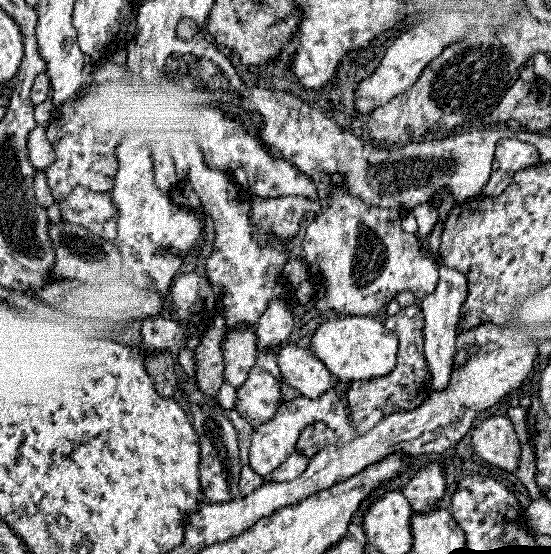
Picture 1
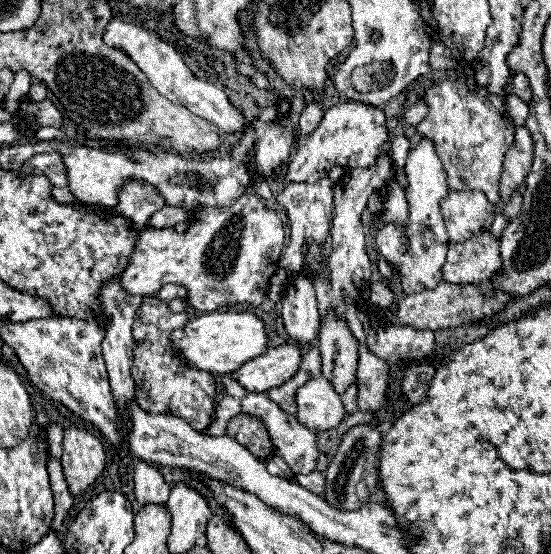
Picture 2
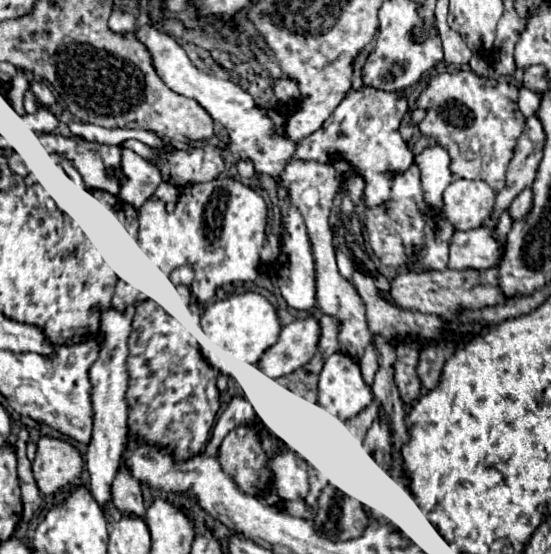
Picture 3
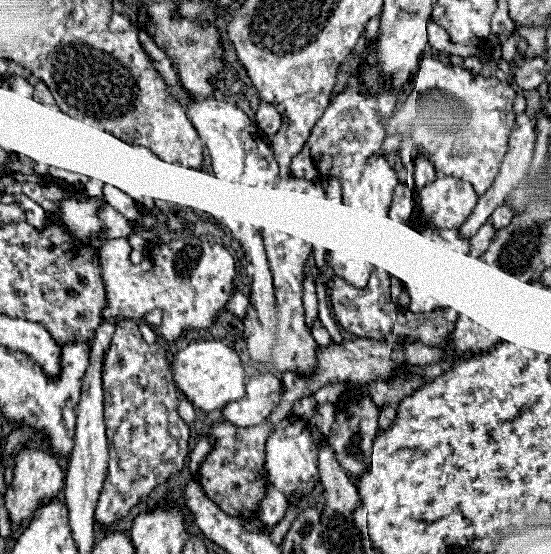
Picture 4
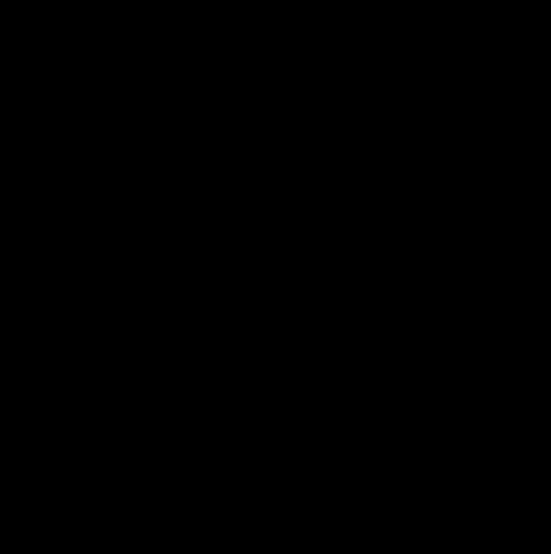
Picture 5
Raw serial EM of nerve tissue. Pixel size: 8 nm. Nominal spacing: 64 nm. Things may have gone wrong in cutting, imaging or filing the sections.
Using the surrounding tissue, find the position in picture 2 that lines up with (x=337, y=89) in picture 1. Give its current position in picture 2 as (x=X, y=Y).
(x=234, y=95)

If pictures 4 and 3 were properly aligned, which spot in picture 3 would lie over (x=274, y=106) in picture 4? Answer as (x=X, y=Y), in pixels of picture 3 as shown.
(x=295, y=88)

